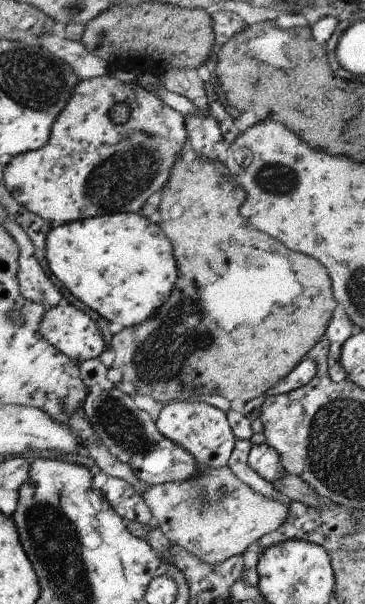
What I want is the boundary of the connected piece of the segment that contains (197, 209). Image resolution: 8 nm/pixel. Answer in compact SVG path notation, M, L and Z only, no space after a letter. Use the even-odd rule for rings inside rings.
M182 150L179 152L175 165L172 166L171 174L169 174L171 182L161 192L163 196L161 196L161 204L159 204L159 218L161 218L159 226L165 226L165 234L169 234L169 238L173 238L173 246L177 246L177 266L181 266L181 282L177 282L177 290L173 290L173 298L169 298L169 302L165 302L165 306L157 309L147 321L143 321L140 325L126 327L123 331L114 335L113 347L117 356L113 366L122 371L125 380L134 384L136 392L152 396L160 403L181 402L188 399L197 402L197 398L213 398L214 394L224 396L229 402L231 400L243 400L246 403L267 393L279 381L284 380L289 372L303 360L303 356L319 342L319 338L327 333L333 310L337 308L338 302L336 298L333 298L333 292L331 292L331 278L329 278L329 274L327 274L327 270L321 262L317 262L315 258L309 258L305 254L297 254L297 252L289 250L281 242L273 240L271 236L267 236L267 234L263 234L255 228L251 228L243 220L239 210L240 206L244 204L246 194L240 185L233 182L231 176L221 174L221 172L229 172L227 167L219 159L206 161L205 158L200 157L199 153L196 154L192 162L184 162ZM193 306L195 306L195 312L199 312L201 318L209 318L209 320L197 318L197 322L193 322L193 318L189 318L189 308L193 308ZM217 322L249 322L249 324L237 324L233 330L227 332L225 324L223 324L223 328L219 328Z

